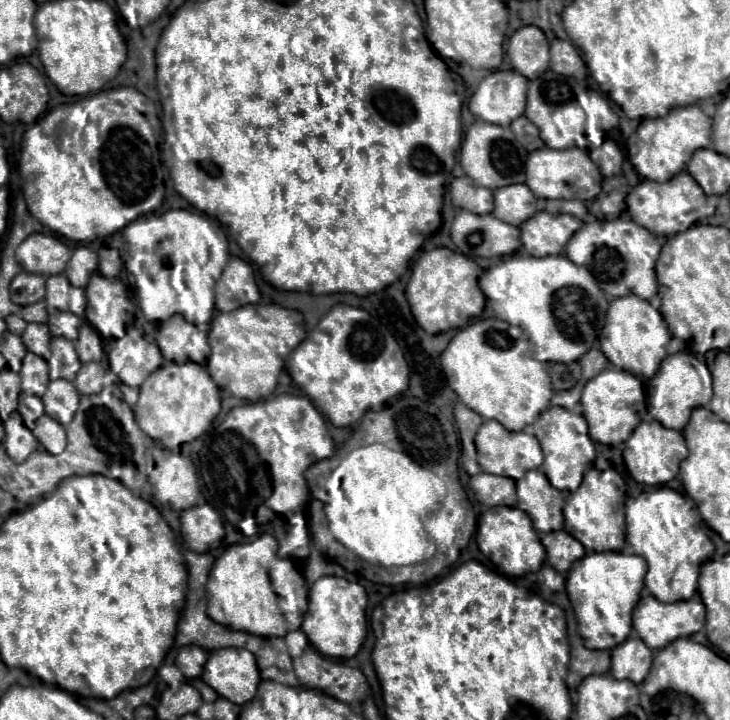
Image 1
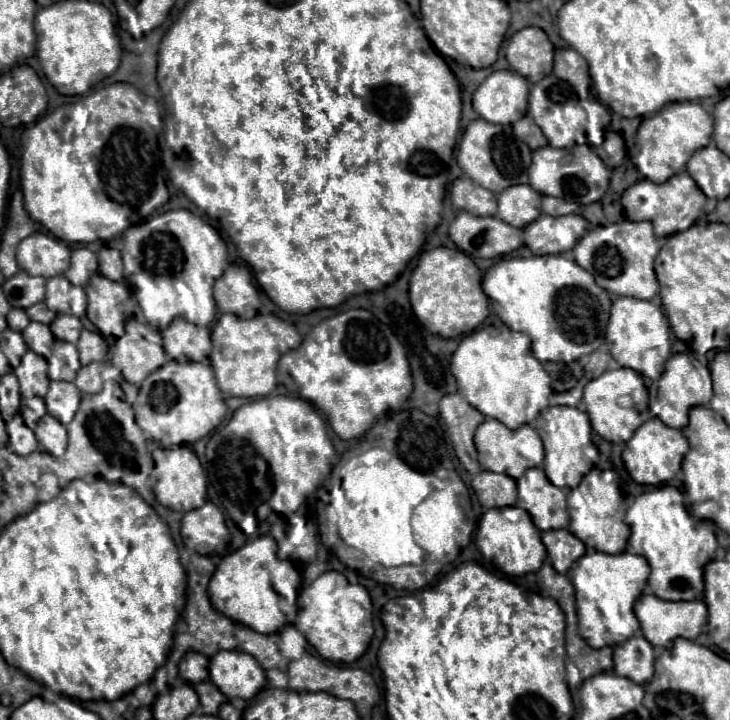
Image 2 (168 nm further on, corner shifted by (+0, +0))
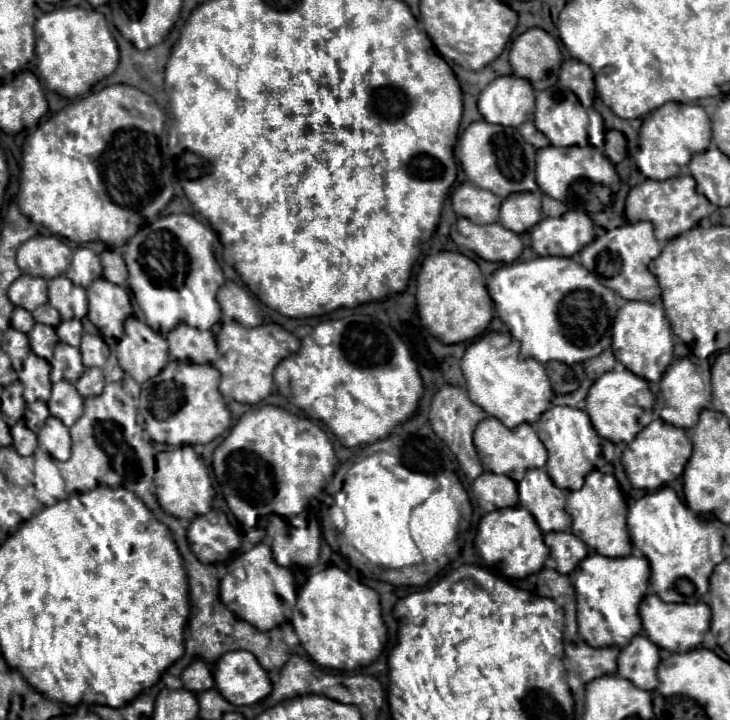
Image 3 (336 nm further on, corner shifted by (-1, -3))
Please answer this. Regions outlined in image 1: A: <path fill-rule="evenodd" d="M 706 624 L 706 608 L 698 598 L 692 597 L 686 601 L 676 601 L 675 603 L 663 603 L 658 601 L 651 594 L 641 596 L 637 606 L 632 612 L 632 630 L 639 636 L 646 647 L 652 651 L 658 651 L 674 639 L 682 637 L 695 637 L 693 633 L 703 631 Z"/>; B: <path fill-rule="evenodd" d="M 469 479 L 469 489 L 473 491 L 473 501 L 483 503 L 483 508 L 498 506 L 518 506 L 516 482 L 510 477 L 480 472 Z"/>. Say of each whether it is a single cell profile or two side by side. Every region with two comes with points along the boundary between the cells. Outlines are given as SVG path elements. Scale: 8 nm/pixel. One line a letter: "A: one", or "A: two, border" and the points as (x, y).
A: one
B: one

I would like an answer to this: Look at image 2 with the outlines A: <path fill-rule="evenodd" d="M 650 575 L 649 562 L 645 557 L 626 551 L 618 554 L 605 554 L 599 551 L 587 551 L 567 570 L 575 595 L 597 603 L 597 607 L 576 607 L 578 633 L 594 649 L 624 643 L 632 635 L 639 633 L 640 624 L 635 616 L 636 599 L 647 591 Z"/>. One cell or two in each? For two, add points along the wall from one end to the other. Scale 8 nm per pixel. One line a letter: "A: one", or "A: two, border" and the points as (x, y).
A: one

